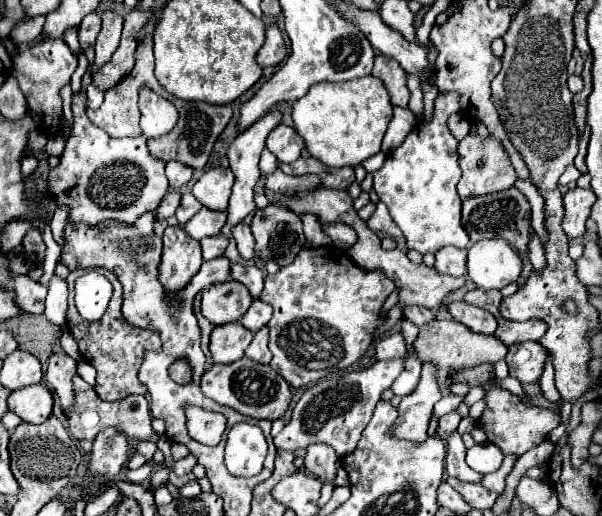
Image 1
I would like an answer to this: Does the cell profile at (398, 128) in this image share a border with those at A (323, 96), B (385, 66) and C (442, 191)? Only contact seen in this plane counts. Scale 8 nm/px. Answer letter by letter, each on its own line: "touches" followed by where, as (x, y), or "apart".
A: touches (386, 128)
B: touches (400, 106)
C: touches (403, 140)

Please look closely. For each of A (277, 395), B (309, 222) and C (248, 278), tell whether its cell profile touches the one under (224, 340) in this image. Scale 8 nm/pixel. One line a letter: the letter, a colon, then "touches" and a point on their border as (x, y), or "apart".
A: touches (230, 362)
B: apart
C: apart

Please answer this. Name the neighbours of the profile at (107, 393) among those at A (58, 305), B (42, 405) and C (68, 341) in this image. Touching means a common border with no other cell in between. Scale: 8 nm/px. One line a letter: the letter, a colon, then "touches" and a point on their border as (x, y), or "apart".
A: touches (67, 302)
B: apart
C: touches (76, 342)

